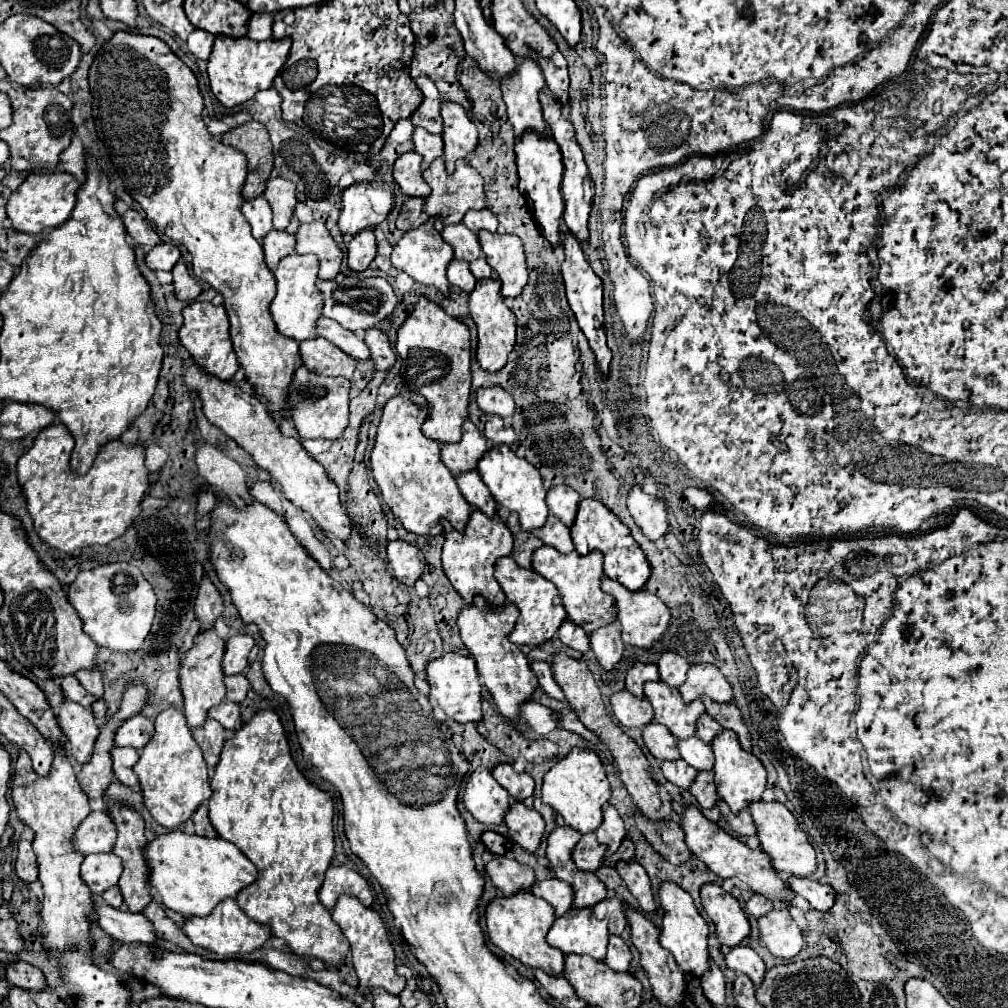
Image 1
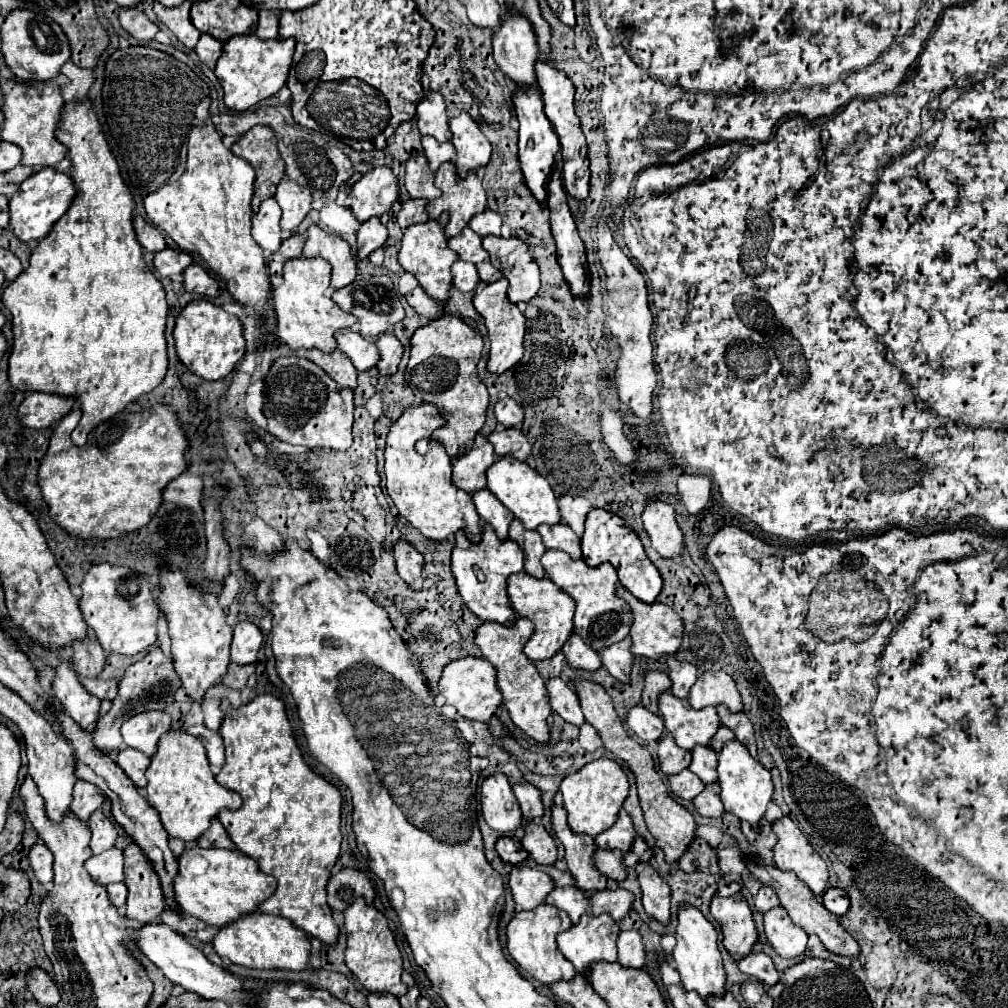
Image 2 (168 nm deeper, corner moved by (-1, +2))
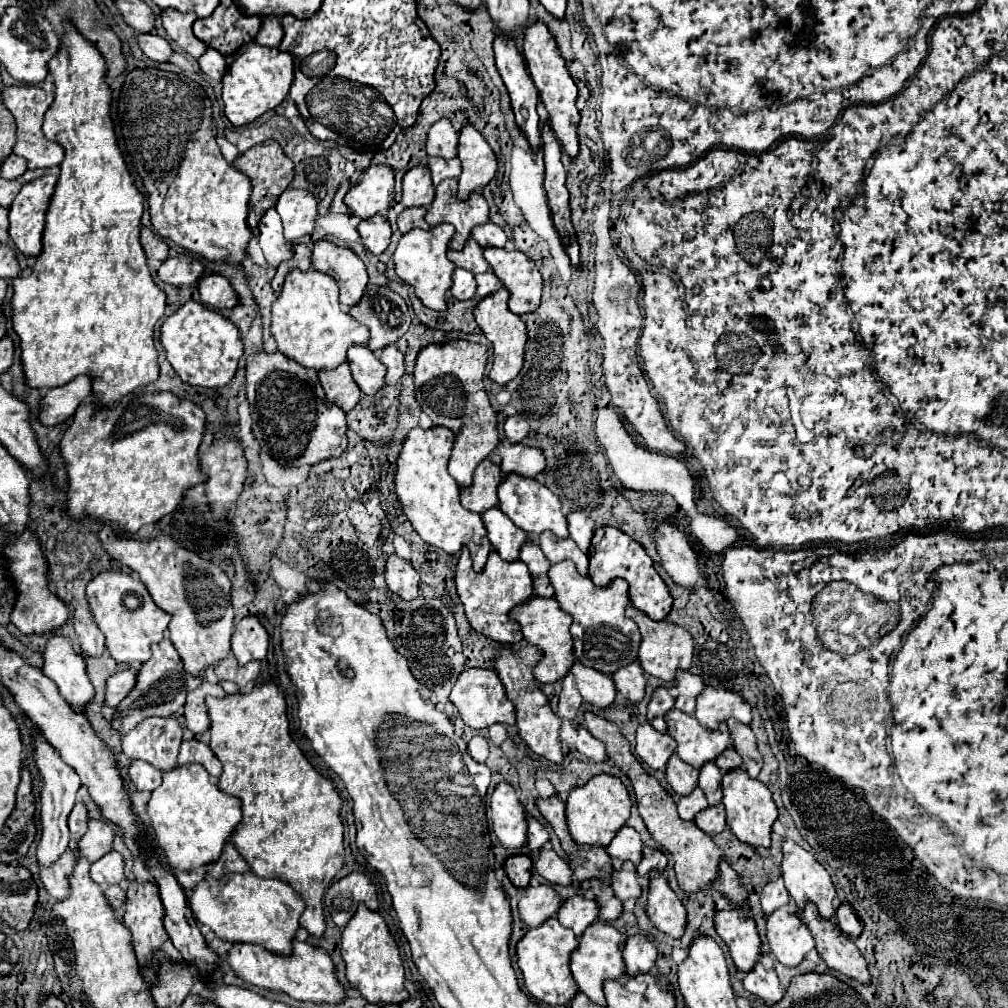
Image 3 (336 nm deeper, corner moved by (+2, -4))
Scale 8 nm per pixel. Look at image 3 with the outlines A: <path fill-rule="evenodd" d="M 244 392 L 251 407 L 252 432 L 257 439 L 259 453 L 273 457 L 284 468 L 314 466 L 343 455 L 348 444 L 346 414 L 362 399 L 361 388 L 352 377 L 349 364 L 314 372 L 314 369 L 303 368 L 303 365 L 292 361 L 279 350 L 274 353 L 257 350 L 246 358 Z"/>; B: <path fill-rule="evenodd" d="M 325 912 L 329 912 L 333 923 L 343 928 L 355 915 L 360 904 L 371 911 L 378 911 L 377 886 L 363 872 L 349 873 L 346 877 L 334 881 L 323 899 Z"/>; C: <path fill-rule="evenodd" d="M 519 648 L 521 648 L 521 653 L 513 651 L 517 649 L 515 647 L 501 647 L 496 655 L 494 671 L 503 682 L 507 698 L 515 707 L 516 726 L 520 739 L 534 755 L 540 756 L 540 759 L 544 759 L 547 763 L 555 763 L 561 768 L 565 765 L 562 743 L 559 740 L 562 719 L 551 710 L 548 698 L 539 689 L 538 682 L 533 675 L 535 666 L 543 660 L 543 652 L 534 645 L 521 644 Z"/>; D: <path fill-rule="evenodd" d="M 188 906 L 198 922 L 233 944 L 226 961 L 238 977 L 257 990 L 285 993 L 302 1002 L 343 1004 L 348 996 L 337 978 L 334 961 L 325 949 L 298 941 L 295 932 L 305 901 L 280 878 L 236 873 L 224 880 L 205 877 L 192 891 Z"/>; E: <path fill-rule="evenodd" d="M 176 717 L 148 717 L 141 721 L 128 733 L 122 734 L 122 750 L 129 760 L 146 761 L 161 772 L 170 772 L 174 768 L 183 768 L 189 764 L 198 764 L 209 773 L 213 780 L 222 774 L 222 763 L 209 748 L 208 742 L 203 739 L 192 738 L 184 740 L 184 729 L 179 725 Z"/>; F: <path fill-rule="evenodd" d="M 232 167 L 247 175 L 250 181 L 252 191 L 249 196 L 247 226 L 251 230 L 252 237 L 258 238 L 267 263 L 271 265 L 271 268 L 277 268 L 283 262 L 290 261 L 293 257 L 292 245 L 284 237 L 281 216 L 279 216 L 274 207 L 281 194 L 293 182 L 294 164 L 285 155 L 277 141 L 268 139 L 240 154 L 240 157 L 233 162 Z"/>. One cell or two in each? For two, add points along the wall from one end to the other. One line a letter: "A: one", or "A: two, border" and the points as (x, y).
A: two, border (318, 372), (317, 378), (324, 396), (331, 403), (338, 406), (345, 414)
B: one
C: one
D: two, border (295, 938), (292, 943), (291, 953), (287, 956), (267, 951), (258, 944), (234, 944)
E: two, border (183, 739), (179, 745), (176, 767)
F: two, border (273, 208), (270, 208), (258, 221), (258, 237)

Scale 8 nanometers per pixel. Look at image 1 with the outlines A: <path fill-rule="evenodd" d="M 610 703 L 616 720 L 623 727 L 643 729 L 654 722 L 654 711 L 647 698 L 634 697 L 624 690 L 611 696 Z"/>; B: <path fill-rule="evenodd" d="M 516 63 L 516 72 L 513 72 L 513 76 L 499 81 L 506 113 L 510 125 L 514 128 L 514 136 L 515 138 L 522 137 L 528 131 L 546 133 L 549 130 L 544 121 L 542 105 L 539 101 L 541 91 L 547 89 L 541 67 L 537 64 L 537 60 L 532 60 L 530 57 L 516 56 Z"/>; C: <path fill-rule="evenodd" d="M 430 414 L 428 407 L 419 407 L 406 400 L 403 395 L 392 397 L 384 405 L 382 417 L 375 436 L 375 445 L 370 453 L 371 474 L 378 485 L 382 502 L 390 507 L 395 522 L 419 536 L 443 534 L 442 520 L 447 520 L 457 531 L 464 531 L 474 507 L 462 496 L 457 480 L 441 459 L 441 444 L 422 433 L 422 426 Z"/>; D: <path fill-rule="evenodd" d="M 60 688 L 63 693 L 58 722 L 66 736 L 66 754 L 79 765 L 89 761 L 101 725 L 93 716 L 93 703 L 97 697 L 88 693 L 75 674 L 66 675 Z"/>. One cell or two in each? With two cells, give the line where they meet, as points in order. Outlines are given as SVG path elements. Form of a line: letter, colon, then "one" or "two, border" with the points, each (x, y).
A: one
B: one
C: one
D: two, border (63, 697), (84, 706), (90, 706)

